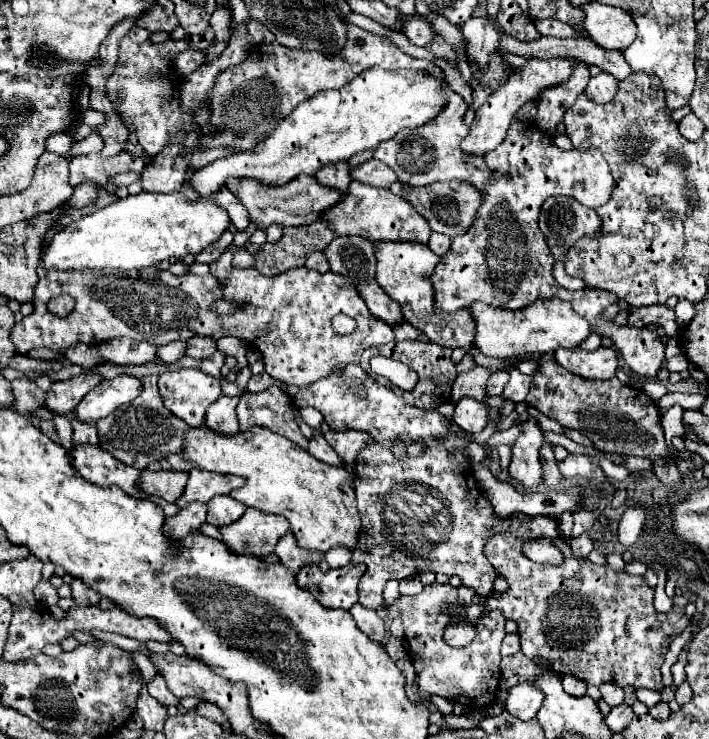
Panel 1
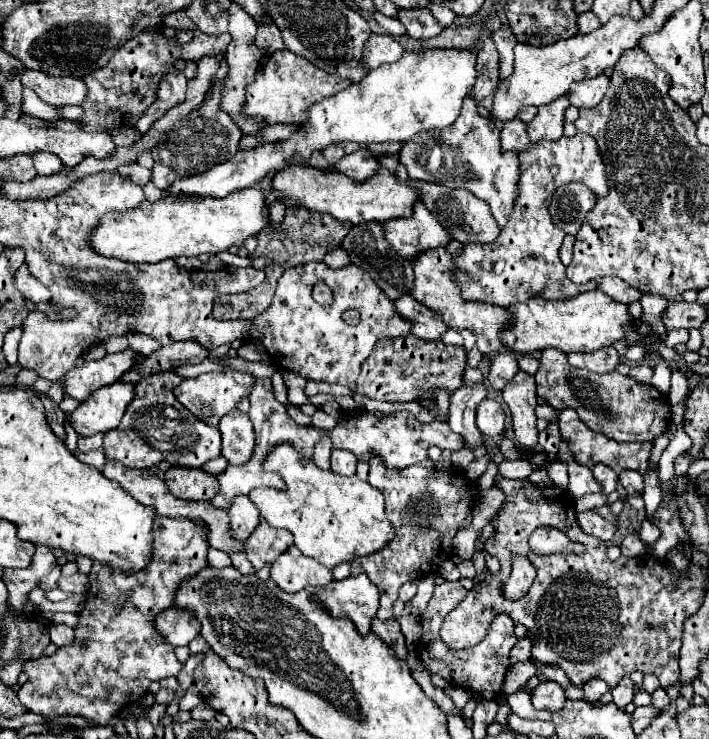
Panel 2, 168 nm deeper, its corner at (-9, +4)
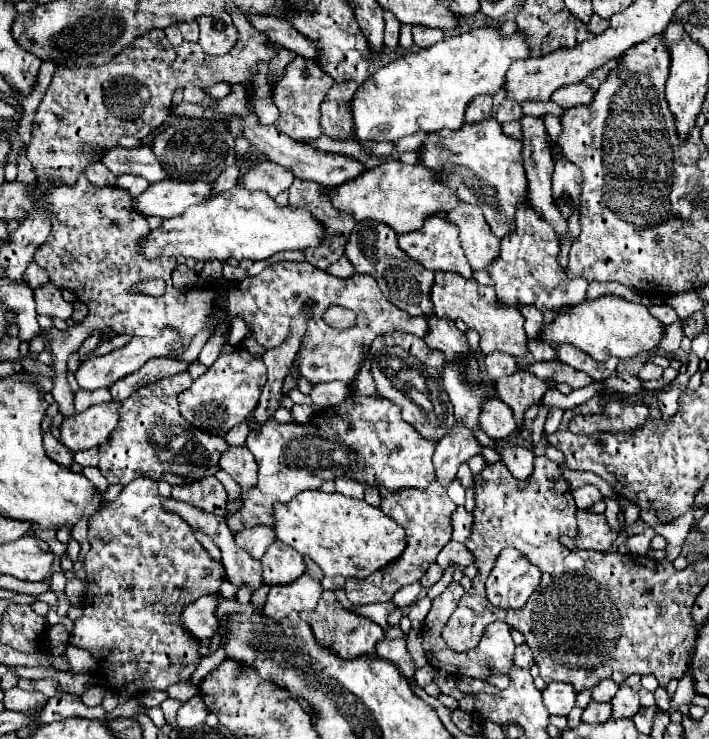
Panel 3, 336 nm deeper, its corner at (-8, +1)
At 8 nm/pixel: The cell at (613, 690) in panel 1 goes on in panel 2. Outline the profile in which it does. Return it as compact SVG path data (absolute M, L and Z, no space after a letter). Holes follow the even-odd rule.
M630 678L620 680L620 684L612 690L612 696L614 696L612 702L614 702L620 710L624 710L624 708L632 702L632 698L634 698L634 684L632 684L632 680L630 680Z

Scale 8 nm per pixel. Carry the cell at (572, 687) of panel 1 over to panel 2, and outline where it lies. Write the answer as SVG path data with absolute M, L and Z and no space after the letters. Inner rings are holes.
M592 678L588 680L584 686L584 696L586 696L586 702L596 702L602 694L606 694L610 690L610 686L604 682L604 680L598 680L598 678Z

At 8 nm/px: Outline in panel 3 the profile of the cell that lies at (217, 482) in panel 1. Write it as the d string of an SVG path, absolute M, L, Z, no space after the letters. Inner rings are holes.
M353 393L341 405L319 411L313 417L313 421L309 421L305 427L249 431L245 443L257 459L259 477L257 477L257 485L251 487L251 491L241 493L239 511L225 515L225 521L233 533L253 525L273 525L271 507L275 503L289 503L297 493L305 489L319 489L325 479L331 479L331 469L337 469L335 473L353 477L363 485L377 487L381 483L389 491L399 491L405 487L425 489L435 479L435 467L431 461L435 443L431 443L431 439L423 439L419 431L415 431L415 427L411 427L409 423L403 423L399 405L377 397L359 397Z

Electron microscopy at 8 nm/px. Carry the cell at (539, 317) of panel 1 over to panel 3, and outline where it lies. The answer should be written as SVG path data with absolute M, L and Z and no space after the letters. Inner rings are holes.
M601 295L597 299L585 299L575 307L567 307L555 313L551 323L543 323L539 339L545 343L569 343L585 351L597 361L607 361L609 357L627 359L645 351L655 351L663 335L663 325L649 315L647 307L621 299L617 295Z

